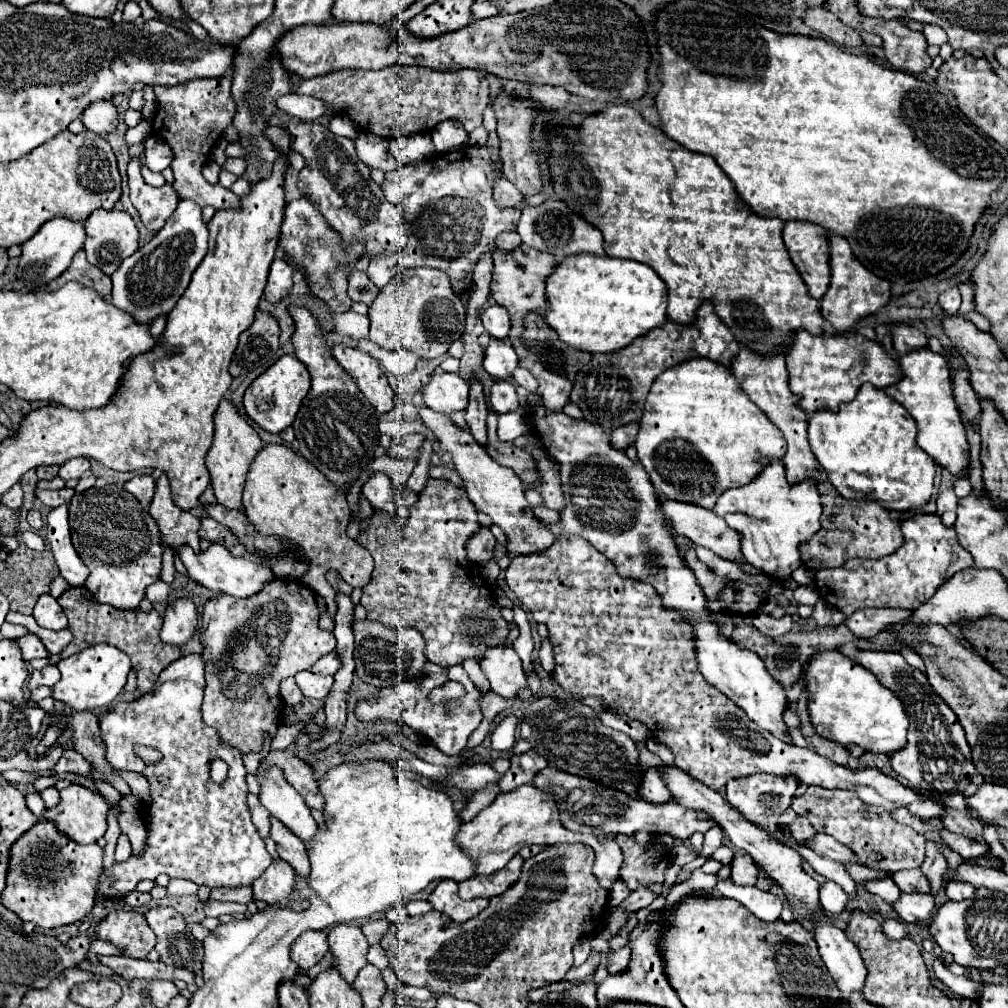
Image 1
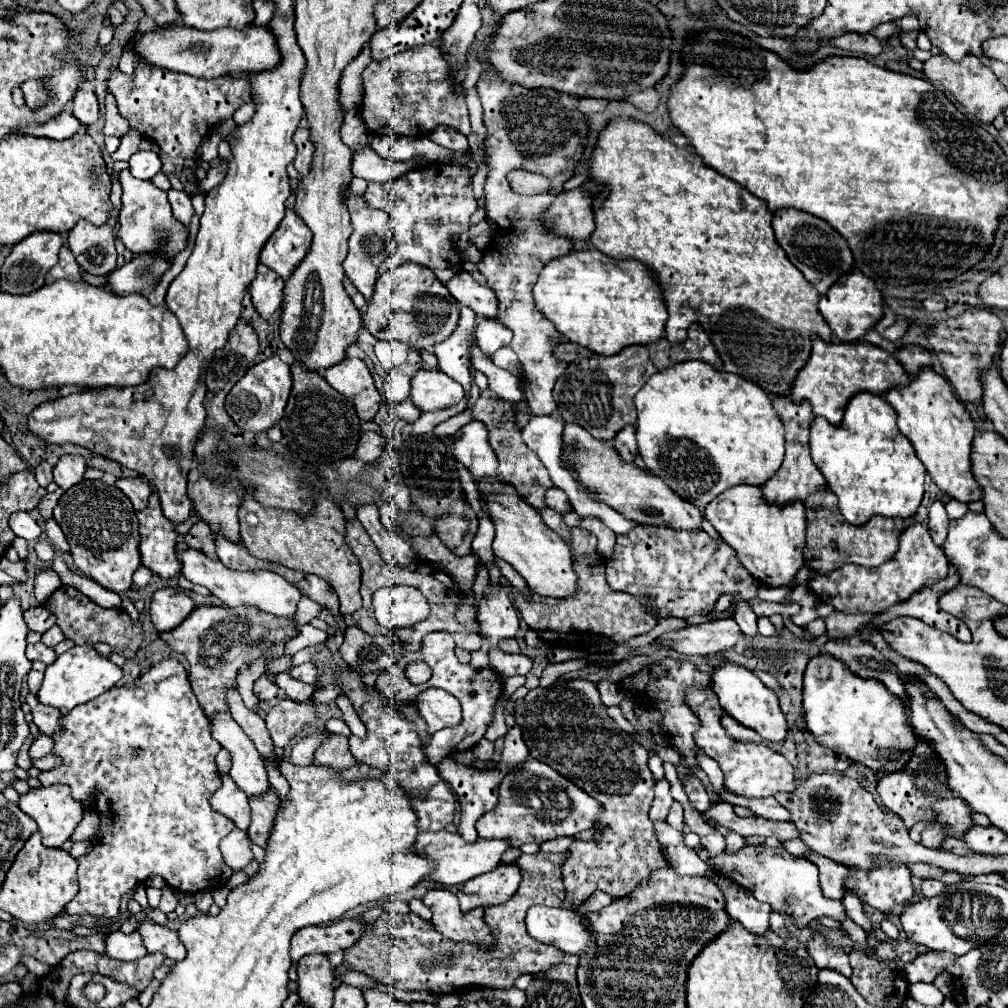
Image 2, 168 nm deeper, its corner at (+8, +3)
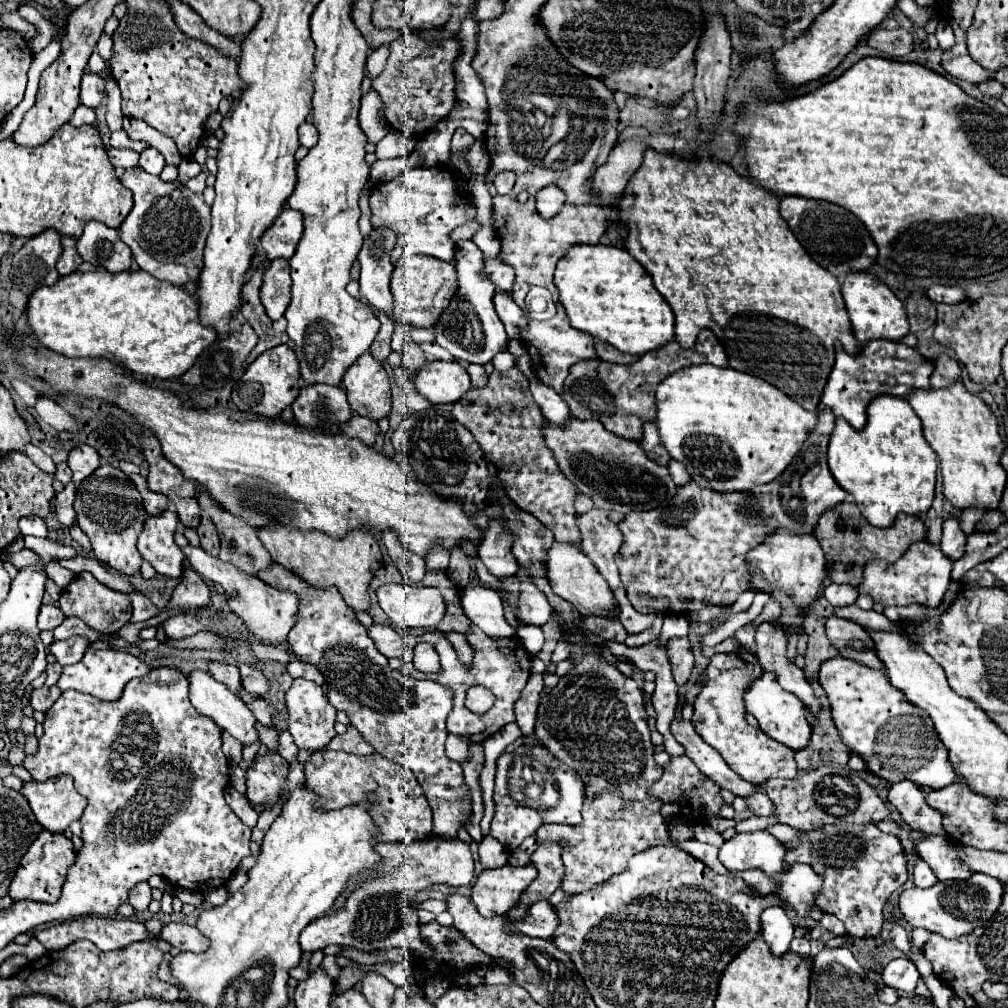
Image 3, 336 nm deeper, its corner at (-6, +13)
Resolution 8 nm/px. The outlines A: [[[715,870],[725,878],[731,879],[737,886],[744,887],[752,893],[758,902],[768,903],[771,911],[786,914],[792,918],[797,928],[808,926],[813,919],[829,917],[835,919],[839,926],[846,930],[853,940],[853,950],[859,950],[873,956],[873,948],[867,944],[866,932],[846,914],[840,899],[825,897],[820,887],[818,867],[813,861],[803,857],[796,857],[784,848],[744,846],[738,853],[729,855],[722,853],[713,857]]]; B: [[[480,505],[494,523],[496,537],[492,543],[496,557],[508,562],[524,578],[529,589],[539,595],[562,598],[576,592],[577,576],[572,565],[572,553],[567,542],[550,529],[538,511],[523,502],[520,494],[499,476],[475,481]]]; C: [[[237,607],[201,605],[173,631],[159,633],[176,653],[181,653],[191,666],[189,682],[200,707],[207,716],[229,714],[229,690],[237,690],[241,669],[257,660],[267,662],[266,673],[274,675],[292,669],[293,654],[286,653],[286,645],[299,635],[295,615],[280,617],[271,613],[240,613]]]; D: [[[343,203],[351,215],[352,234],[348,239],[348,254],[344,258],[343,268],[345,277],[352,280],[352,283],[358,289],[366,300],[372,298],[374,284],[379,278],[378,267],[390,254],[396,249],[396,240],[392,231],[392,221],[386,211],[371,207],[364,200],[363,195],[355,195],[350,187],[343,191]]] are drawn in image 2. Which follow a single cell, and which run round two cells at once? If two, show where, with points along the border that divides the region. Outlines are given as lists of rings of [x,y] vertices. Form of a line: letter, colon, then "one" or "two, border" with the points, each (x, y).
A: one
B: one
C: one
D: one

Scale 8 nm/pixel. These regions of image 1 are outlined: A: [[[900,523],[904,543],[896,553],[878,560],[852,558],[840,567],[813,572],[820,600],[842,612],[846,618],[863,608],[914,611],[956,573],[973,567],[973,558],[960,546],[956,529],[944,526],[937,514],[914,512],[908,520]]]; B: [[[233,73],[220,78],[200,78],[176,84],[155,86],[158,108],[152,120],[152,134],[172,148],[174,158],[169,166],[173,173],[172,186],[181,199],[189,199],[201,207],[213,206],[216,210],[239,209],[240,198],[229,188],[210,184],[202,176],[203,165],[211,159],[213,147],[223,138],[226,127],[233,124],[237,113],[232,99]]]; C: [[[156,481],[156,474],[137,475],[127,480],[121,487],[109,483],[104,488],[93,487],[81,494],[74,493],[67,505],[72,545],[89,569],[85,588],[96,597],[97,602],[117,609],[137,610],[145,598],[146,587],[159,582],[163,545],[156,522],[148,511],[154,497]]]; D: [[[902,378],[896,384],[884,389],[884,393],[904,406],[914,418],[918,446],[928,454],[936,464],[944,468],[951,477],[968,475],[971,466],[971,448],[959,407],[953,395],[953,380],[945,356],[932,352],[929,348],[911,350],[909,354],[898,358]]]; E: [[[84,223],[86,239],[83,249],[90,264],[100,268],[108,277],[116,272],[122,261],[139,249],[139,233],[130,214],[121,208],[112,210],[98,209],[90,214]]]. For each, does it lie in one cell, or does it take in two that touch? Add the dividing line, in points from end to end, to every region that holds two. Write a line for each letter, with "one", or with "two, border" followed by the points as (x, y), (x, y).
A: one
B: one
C: two, border (122, 485), (141, 505), (147, 508)
D: one
E: one

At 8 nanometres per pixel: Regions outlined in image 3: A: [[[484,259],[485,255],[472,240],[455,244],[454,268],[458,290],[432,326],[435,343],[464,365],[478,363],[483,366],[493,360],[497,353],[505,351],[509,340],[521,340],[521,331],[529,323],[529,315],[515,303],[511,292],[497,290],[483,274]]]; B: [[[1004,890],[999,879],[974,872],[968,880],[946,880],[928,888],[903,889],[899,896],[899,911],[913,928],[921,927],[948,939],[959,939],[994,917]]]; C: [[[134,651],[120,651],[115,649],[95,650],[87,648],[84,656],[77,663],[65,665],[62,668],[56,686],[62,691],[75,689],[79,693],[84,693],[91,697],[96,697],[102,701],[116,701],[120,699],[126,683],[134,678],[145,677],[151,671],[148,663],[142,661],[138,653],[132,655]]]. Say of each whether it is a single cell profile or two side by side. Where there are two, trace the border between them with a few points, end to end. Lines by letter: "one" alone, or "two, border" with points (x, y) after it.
A: two, border (497, 290), (493, 294), (491, 301), (509, 339)
B: one
C: one

